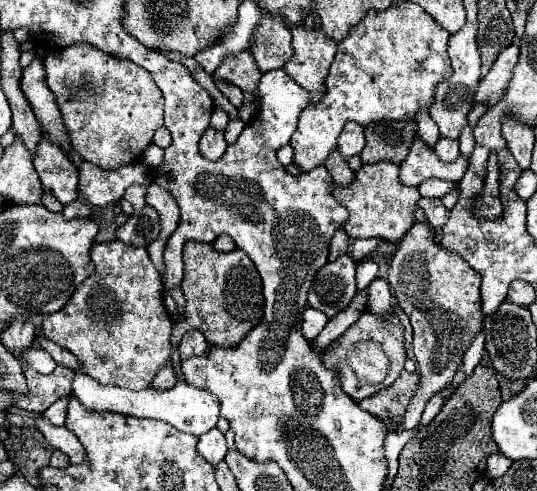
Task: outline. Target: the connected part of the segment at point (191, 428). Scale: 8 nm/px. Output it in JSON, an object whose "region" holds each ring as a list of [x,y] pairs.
{"region":[[[76,374],[76,378],[74,378],[74,396],[78,396],[78,400],[90,410],[120,412],[120,414],[138,416],[138,418],[162,420],[162,422],[172,424],[180,432],[186,432],[186,434],[192,434],[192,436],[202,436],[208,430],[216,428],[216,422],[220,418],[218,398],[210,392],[198,390],[198,388],[194,388],[190,384],[184,384],[184,382],[178,382],[174,388],[164,390],[164,392],[154,390],[154,388],[134,392],[134,390],[124,390],[124,388],[118,388],[118,386],[102,386],[96,380],[92,380],[90,376]]]}

